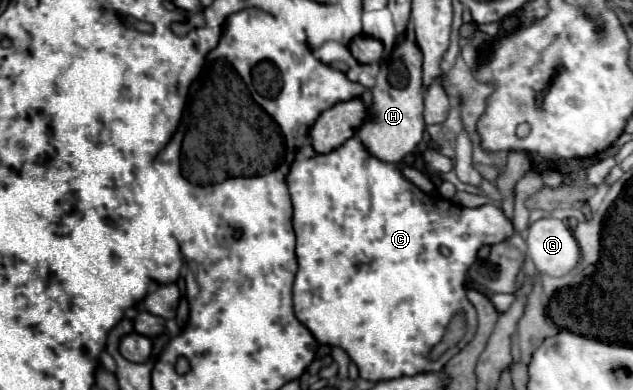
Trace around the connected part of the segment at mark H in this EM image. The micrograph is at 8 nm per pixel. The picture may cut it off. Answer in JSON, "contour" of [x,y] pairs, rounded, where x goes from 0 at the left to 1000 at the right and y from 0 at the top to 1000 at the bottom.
{"contour":[[[633,97],[627,113],[627,138],[633,149],[633,159],[643,174],[646,190],[646,210],[637,226],[621,221],[615,205],[599,205],[589,226],[589,256],[583,272],[583,292],[586,308],[577,313],[567,338],[564,354],[570,359],[570,369],[577,374],[577,385],[599,405],[602,415],[611,421],[633,421],[643,400],[649,400],[659,385],[659,369],[668,354],[671,338],[671,313],[668,313],[668,215],[665,215],[665,128],[659,123],[659,113],[646,108],[643,97]]]}

